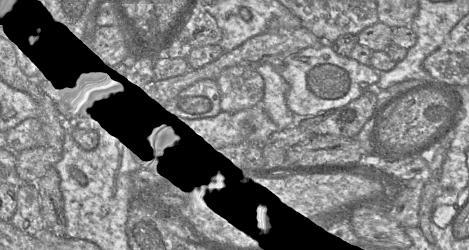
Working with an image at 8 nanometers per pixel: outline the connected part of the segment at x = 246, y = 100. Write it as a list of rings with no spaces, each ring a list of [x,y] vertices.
[[[236,65],[219,74],[215,81],[220,90],[221,111],[235,113],[261,104],[264,80],[255,67]]]

